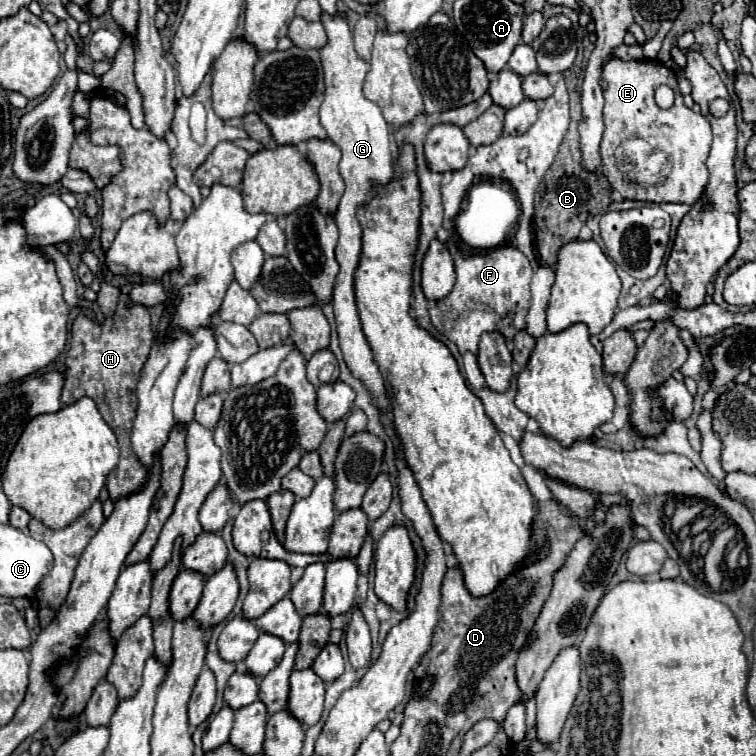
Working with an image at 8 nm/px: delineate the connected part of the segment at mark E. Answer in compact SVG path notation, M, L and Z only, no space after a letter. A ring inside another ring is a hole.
M612 56L604 68L602 68L602 88L604 88L604 136L600 144L600 156L602 156L602 176L610 182L612 190L622 192L622 198L628 200L644 200L644 202L682 202L682 204L694 204L698 196L702 194L706 180L708 180L708 168L706 168L706 158L710 152L712 144L712 130L708 120L702 114L696 114L694 110L686 108L682 102L682 94L678 90L676 82L676 72L666 68L664 64L656 62L624 62L616 56ZM660 84L668 84L674 94L674 106L664 110L656 104L654 100L654 90ZM630 134L640 134L644 140L650 144L662 148L672 156L670 166L670 178L662 186L652 186L652 188L630 188L622 182L622 176L618 168L614 166L614 148L628 138Z

